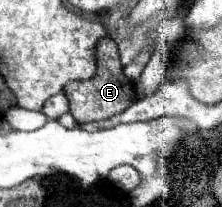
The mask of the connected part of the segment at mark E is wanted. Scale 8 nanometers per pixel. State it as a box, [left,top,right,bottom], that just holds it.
[64,38,134,124]

